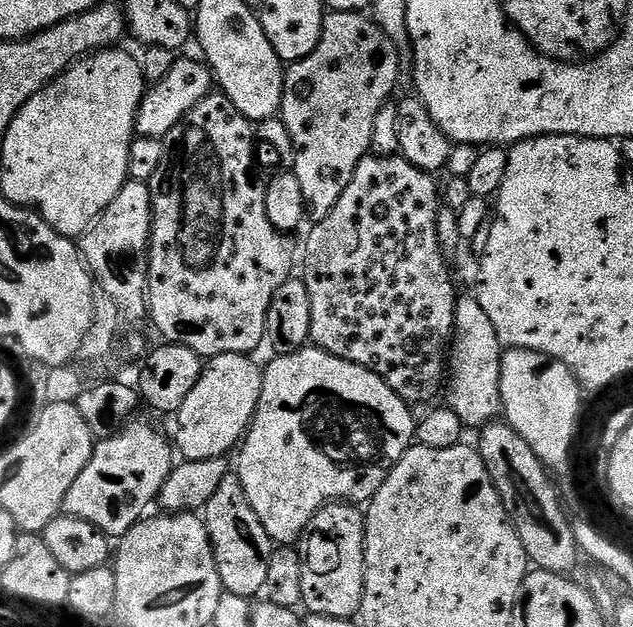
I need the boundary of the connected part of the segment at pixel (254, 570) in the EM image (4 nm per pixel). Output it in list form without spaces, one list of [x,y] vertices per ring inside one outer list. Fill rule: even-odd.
[[[227,474],[223,481],[219,481],[219,489],[215,489],[211,501],[207,501],[203,509],[203,518],[211,537],[222,588],[247,600],[260,596],[265,589],[267,568],[275,544],[267,529],[263,529],[259,517],[255,517],[255,509],[251,509],[251,501],[247,501],[247,493],[243,493],[243,485],[236,474]]]

